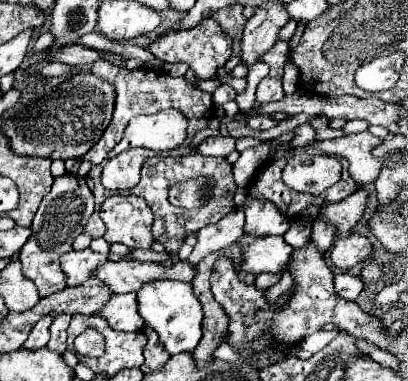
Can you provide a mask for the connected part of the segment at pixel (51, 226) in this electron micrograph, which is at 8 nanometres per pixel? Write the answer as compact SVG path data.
M72 173L54 179L52 191L42 199L42 205L32 221L32 235L20 249L22 273L34 281L40 297L48 297L66 287L66 273L62 273L60 257L72 249L74 237L82 233L86 221L94 213L94 197L84 179L76 179Z

